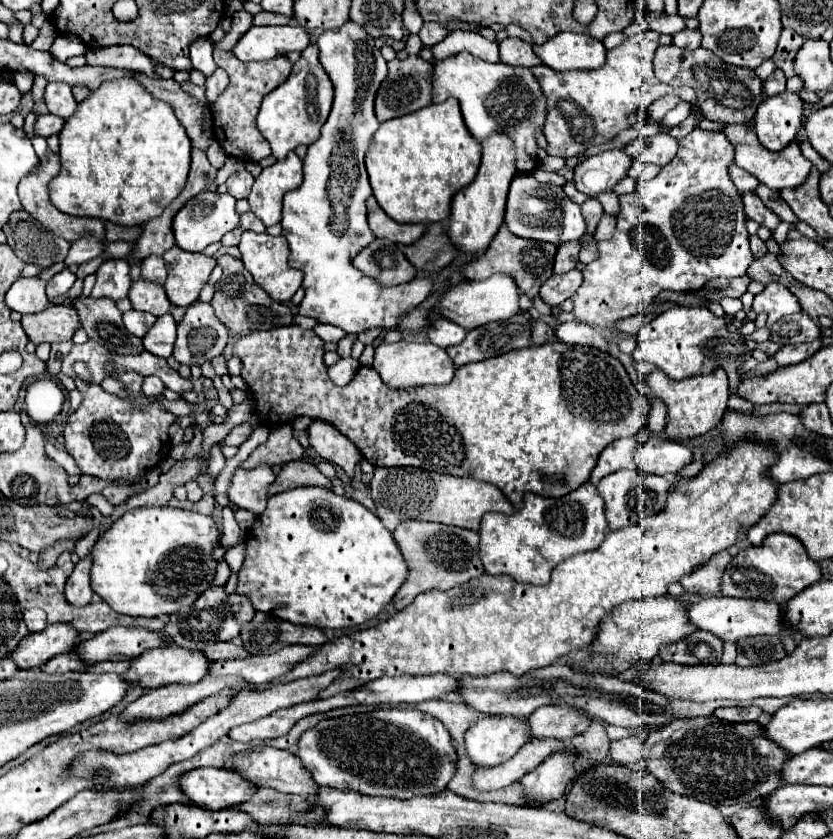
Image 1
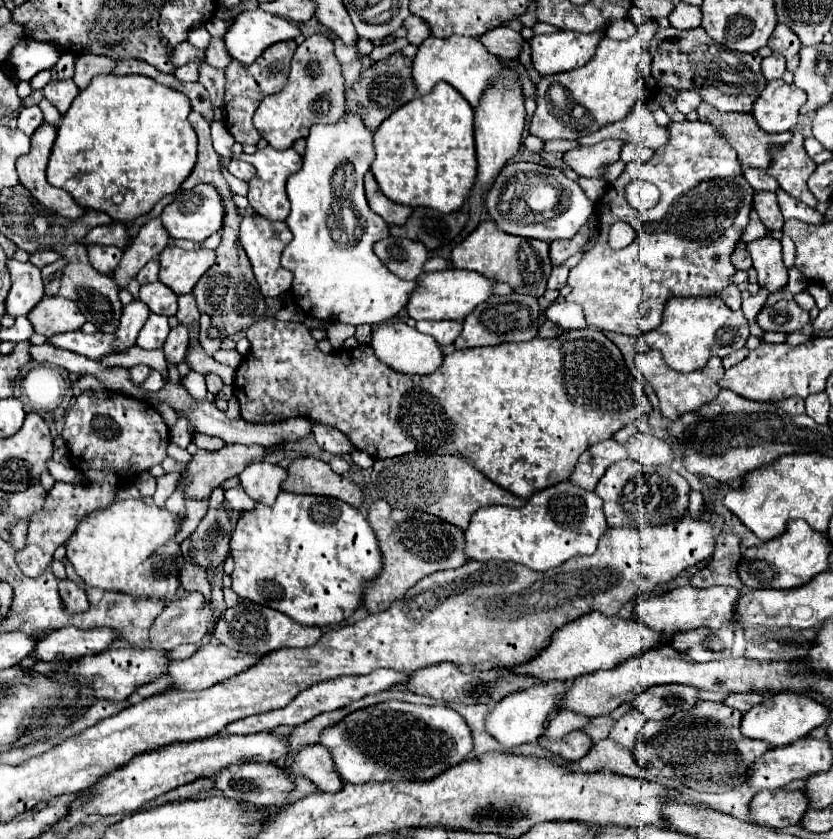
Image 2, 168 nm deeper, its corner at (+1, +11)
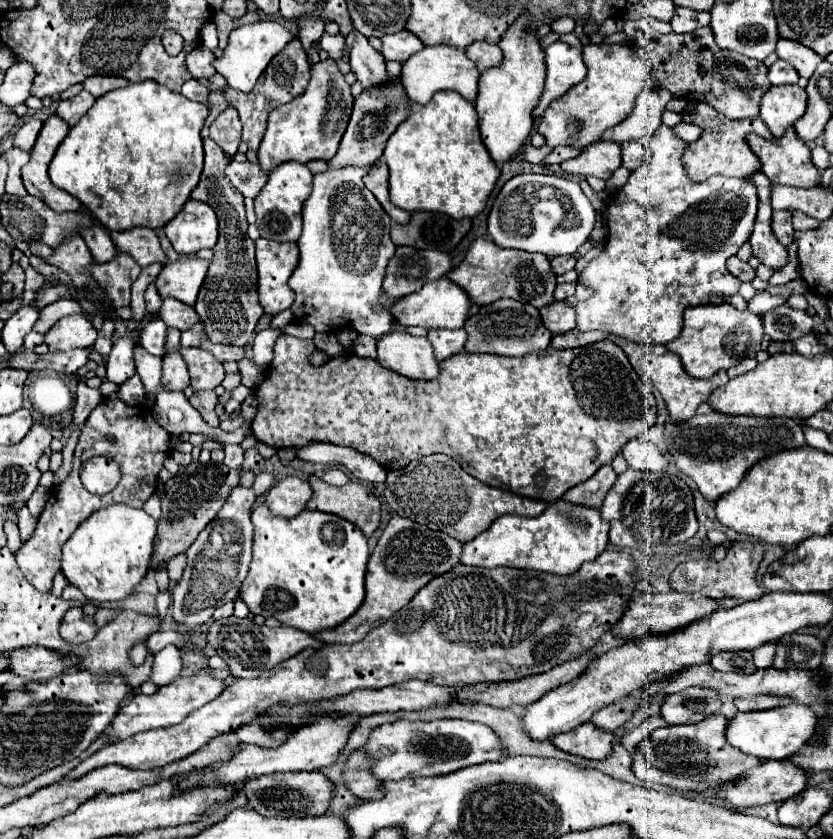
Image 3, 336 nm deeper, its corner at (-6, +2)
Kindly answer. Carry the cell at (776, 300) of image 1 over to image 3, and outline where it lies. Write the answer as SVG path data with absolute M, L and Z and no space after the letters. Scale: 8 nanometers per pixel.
M754 173L750 177L756 183L758 189L758 217L756 217L756 225L750 237L750 245L752 245L752 255L760 259L762 265L780 271L786 263L788 263L788 249L778 243L778 239L774 237L772 229L770 229L770 221L772 221L772 207L770 207L770 181L764 173Z

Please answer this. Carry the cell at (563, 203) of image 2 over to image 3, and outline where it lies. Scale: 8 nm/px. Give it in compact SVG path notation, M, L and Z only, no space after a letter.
M524 173L512 177L500 189L488 215L488 233L500 247L544 253L552 259L556 255L574 255L590 237L594 223L596 209L576 181Z

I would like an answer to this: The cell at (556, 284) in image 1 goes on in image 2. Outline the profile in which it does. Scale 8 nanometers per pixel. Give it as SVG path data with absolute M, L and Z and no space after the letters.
M555 266L551 276L549 276L549 282L547 282L547 288L549 290L561 290L567 282L567 274L569 274L569 268L565 266Z

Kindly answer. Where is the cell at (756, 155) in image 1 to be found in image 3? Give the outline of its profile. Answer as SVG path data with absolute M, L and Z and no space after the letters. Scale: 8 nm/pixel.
M688 103L686 111L682 115L684 115L684 121L700 125L704 129L700 139L690 143L690 147L684 155L684 165L686 165L692 181L696 181L696 183L706 181L708 177L712 177L716 173L728 175L728 177L748 177L748 175L754 175L756 171L760 171L760 161L756 159L756 153L748 147L748 135L756 133L764 139L774 139L774 135L768 131L768 127L764 125L764 121L760 117L732 121L732 119L720 115L716 109L712 109L706 103Z

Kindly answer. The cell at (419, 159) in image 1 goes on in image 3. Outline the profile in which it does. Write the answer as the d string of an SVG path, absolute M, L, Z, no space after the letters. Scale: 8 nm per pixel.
M438 91L434 101L400 123L386 143L382 161L390 169L390 199L396 207L410 213L444 213L452 219L482 213L500 175L480 139L474 105L452 91Z

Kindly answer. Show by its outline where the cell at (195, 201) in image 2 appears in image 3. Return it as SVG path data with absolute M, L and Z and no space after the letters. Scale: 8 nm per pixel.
M188 201L174 219L164 225L166 237L178 253L192 255L204 247L214 247L218 239L218 219L212 207L202 201Z

